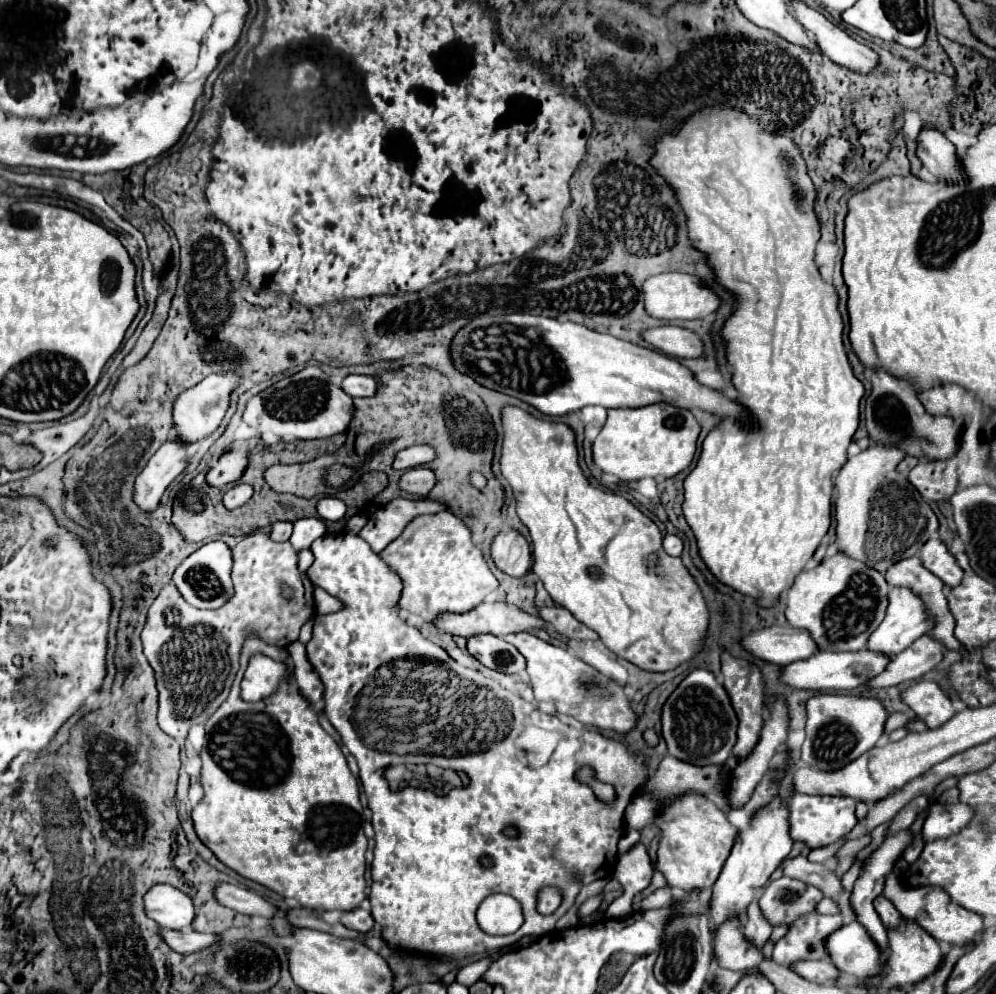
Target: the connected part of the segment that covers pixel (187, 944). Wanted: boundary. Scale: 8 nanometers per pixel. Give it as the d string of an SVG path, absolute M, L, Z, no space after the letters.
M183 928L183 930L159 930L159 936L163 938L163 942L181 954L191 954L197 952L201 948L209 948L215 944L215 936L213 934L199 934L191 928Z

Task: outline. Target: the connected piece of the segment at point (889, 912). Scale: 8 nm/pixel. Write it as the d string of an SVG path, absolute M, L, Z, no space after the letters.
M877 896L873 904L875 904L875 910L877 910L877 914L881 916L881 920L887 928L893 928L901 922L901 914L897 912L897 908L885 896Z

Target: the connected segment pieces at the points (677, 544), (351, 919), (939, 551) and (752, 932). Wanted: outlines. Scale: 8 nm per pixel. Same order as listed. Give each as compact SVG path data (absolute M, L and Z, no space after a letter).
M665 536L665 538L663 538L663 550L665 550L669 556L679 556L681 550L683 550L681 538L677 538L677 536Z
M355 908L355 910L343 912L343 916L341 916L341 924L345 924L345 926L351 928L351 930L364 932L366 929L366 919L373 919L371 913L361 908Z
M931 538L921 548L921 562L927 570L931 570L941 582L945 582L951 588L959 586L959 582L963 580L963 570L941 540Z
M753 900L747 906L747 918L745 918L745 936L751 940L757 948L763 948L765 940L771 936L771 922L763 916L763 910L759 908L759 902Z

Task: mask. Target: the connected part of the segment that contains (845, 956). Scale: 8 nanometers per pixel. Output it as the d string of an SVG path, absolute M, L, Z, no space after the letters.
M859 922L843 924L825 940L829 960L837 970L855 974L857 978L867 978L879 974L883 962L881 950L869 938L867 930Z

